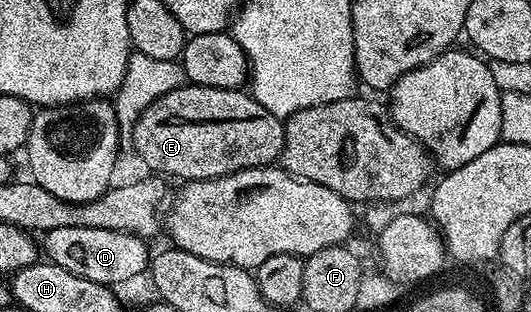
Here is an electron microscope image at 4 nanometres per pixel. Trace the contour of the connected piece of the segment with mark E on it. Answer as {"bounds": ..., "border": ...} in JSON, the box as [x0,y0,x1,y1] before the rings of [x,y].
{"bounds":[129,82,285,182],"border":[[[190,82],[183,83],[179,88],[169,90],[163,97],[157,98],[147,109],[144,110],[140,117],[137,118],[133,126],[129,141],[137,155],[143,159],[143,164],[152,173],[158,174],[164,178],[172,178],[176,176],[179,182],[186,182],[189,180],[212,180],[213,178],[221,178],[228,176],[234,172],[241,170],[249,170],[250,168],[265,168],[274,165],[276,161],[283,155],[283,147],[285,146],[285,130],[283,129],[284,121],[278,116],[269,114],[269,110],[265,110],[265,106],[257,103],[254,96],[248,94],[246,91],[237,88],[210,88],[209,86],[201,86],[200,84],[193,84]]]}

